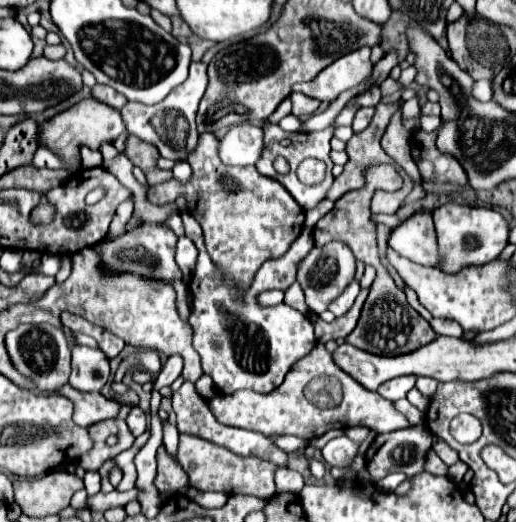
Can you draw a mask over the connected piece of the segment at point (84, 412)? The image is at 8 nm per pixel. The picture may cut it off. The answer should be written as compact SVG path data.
M63 388L61 390L63 396L71 398L75 404L75 414L73 420L85 428L101 422L101 420L109 420L109 418L117 418L121 404L115 400L107 400L101 392L93 392L93 394L83 394L77 392L75 388Z

